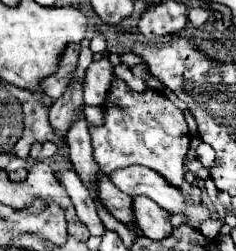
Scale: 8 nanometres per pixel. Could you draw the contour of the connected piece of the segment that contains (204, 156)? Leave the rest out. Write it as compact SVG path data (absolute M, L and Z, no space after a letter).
M201 142L201 144L197 146L197 158L199 158L199 162L201 162L205 168L211 168L211 166L215 164L215 152L213 152L205 142Z

